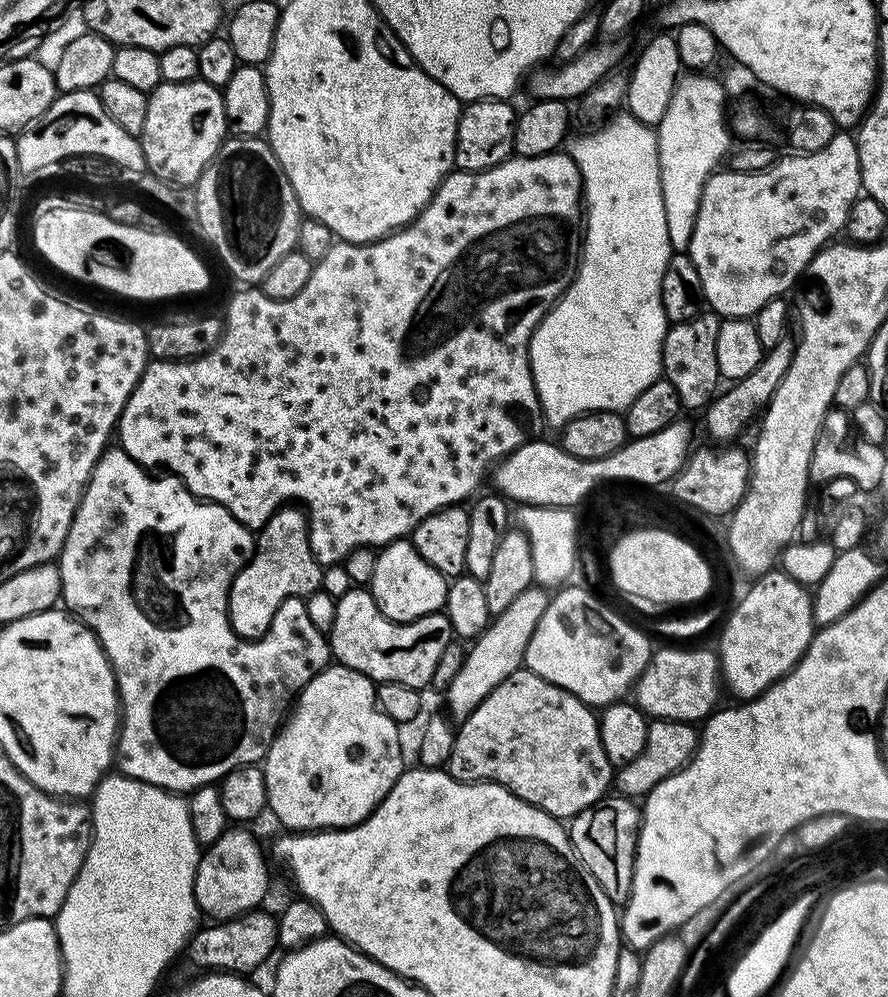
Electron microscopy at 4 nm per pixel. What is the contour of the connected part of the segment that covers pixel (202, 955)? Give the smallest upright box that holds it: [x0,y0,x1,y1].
[186,910,278,974]

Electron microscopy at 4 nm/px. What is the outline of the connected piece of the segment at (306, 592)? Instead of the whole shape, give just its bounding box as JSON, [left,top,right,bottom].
[228,507,324,640]

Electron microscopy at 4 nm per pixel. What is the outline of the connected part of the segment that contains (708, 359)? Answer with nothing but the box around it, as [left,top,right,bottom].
[661,310,721,411]

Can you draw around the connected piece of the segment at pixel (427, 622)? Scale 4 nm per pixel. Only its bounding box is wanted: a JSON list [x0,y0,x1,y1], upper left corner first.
[330,586,453,690]

